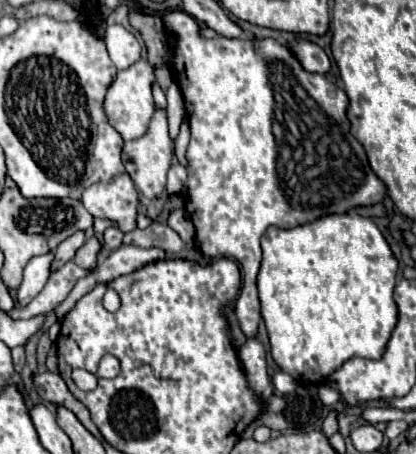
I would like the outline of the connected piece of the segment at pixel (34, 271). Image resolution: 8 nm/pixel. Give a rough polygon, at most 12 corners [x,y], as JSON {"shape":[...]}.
{"shape":[[53,252],[35,256],[23,272],[17,302],[27,306],[51,274]]}

